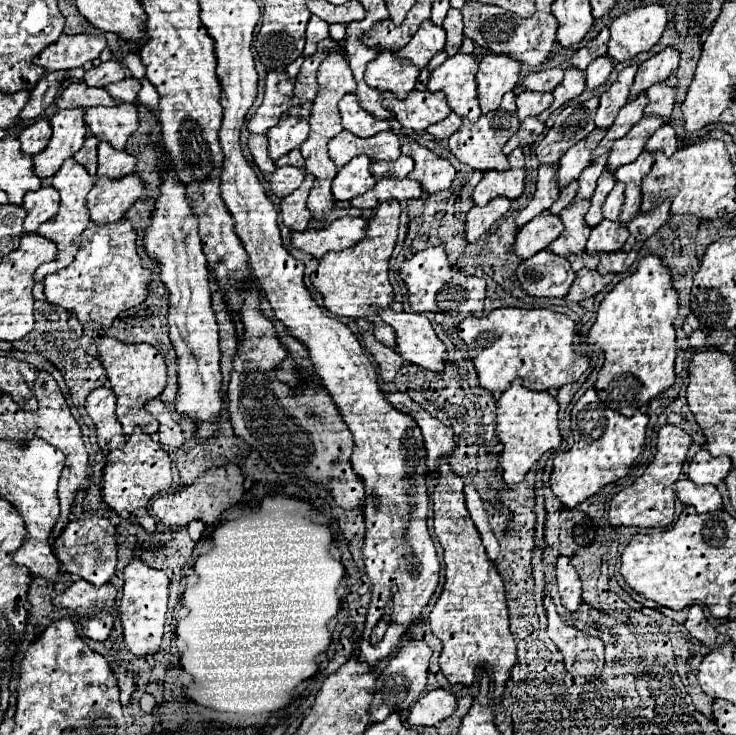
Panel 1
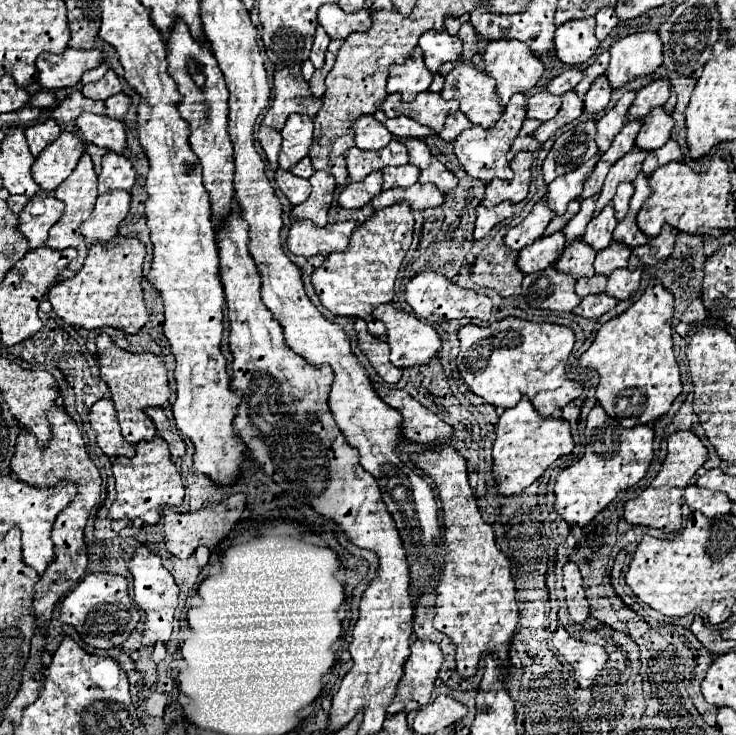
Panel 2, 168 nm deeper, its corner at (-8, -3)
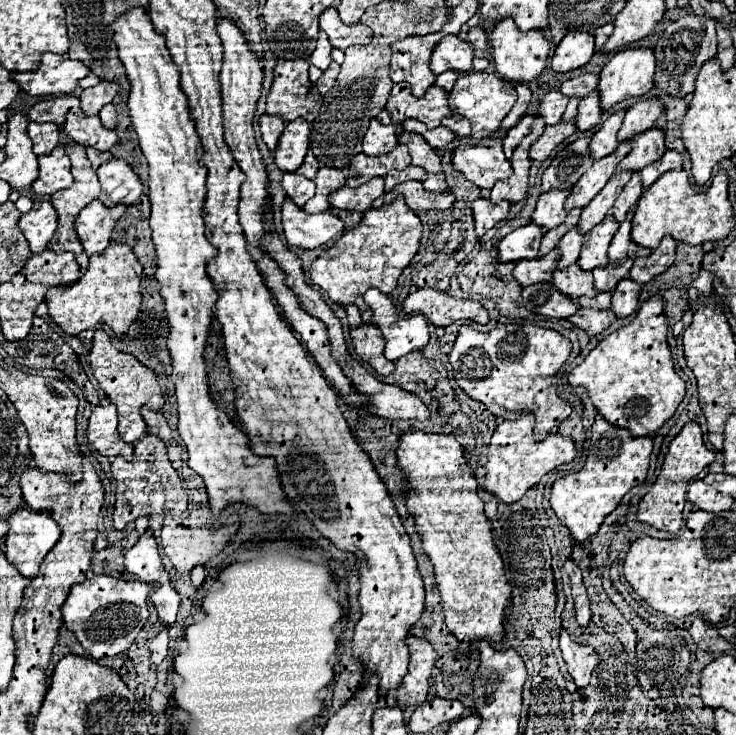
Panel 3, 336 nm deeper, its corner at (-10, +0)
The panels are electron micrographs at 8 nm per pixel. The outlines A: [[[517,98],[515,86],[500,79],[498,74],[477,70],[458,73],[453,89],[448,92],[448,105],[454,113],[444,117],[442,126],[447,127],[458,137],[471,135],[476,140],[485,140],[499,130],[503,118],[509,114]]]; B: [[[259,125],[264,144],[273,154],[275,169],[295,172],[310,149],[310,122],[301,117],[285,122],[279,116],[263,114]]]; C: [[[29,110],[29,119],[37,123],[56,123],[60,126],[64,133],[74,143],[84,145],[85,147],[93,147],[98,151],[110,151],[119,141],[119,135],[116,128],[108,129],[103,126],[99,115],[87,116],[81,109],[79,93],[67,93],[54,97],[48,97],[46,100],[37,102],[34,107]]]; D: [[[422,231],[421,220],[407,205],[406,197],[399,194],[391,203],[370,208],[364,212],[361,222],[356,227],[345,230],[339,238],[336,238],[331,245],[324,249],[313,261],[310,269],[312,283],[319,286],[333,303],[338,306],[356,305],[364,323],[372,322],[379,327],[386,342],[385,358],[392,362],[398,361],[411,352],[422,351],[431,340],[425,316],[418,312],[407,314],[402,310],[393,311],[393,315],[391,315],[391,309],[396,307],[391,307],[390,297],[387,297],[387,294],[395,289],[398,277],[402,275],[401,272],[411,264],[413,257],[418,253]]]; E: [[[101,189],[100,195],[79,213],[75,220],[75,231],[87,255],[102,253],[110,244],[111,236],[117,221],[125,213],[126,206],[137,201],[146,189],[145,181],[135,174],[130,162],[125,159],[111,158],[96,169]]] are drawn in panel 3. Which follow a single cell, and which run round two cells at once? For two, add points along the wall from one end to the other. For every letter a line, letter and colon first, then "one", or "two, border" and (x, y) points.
A: two, border (454, 112), (462, 114), (469, 121), (470, 134)
B: two, border (286, 122), (279, 137), (274, 152)
C: two, border (83, 114), (69, 112), (65, 116), (61, 127)
D: two, border (386, 294), (374, 287), (369, 288), (364, 293), (363, 300), (371, 311), (372, 321)
E: two, border (97, 198), (107, 205), (119, 202), (126, 205)

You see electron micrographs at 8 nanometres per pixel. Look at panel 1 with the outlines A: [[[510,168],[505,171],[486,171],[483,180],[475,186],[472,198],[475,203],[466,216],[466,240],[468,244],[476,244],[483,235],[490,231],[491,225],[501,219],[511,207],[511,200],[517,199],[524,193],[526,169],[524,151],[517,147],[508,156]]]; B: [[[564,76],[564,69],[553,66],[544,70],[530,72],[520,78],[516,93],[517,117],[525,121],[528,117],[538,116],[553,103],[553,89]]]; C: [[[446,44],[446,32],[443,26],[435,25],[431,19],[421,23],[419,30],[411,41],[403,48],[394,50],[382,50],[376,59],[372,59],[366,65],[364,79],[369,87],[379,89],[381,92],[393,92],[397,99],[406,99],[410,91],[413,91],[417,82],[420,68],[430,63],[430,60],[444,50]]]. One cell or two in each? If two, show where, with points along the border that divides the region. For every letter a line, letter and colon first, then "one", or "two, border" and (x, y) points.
A: two, border (510, 200), (506, 196), (500, 195), (495, 196), (483, 205), (475, 205)
B: two, border (517, 91), (535, 90), (551, 92)
C: two, border (392, 52), (399, 60), (408, 60), (419, 68)

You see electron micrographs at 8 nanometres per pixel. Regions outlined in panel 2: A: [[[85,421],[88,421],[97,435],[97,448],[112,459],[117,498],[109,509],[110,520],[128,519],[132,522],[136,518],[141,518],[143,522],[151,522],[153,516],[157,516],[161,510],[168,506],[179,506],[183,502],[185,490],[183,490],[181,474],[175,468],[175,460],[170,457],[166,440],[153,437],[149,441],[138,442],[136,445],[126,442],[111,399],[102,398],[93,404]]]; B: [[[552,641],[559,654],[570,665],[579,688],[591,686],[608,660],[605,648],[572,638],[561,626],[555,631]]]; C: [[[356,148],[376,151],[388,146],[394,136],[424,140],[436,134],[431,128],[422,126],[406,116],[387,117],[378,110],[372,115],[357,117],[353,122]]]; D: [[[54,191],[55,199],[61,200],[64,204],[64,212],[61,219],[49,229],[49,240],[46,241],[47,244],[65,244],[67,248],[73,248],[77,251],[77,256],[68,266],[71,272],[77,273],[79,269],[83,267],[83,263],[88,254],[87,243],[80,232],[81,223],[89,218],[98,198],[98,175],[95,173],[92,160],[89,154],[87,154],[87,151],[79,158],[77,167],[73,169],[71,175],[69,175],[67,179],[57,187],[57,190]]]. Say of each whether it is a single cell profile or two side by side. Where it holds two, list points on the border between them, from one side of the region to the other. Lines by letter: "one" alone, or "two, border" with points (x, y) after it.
A: two, border (136, 445), (131, 457), (120, 455), (112, 459)
B: one
C: two, border (372, 114), (383, 125), (393, 136)
D: one

